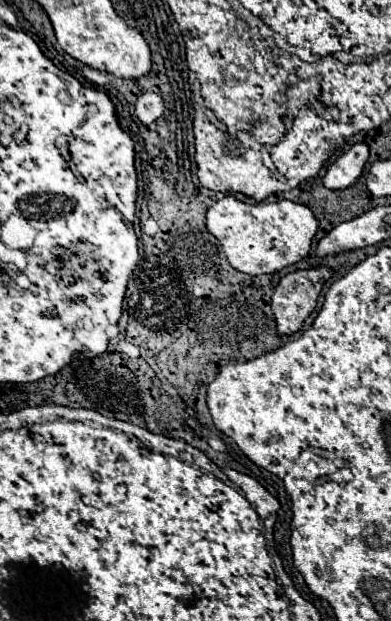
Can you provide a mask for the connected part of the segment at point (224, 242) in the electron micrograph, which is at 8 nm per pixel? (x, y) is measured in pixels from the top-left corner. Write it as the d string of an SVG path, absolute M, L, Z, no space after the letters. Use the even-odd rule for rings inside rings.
M229 195L207 211L207 229L219 239L231 267L247 275L263 275L277 273L307 257L319 223L313 211L301 203L249 203Z

